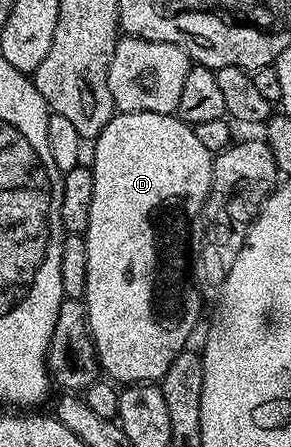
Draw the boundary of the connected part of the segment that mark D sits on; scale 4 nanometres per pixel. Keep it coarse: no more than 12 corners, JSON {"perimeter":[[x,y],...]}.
{"perimeter":[[170,113],[94,138],[87,326],[112,382],[162,382],[201,294],[213,153]]}

